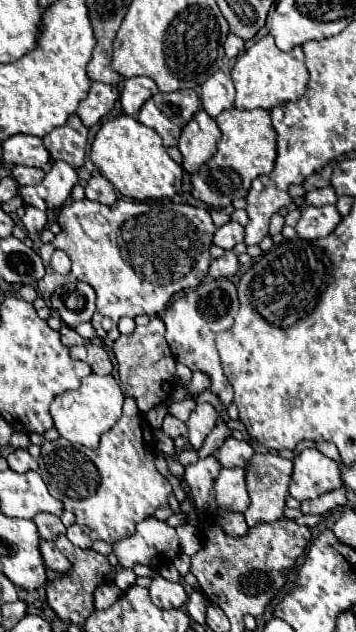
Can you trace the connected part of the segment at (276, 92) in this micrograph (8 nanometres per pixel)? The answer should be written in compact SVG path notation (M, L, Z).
M265 35L241 57L237 57L237 63L231 71L231 79L237 89L235 95L237 109L259 109L259 107L273 109L277 105L297 101L307 89L309 73L305 67L305 55L301 47L293 47L289 53L283 53L281 49L277 49L273 37Z

